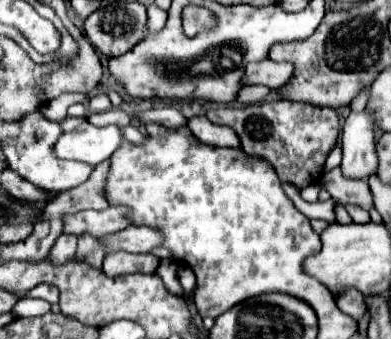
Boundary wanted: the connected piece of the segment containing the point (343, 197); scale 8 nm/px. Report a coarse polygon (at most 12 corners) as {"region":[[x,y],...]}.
{"region":[[341,168],[321,180],[339,204],[373,208],[367,182],[349,180]]}

